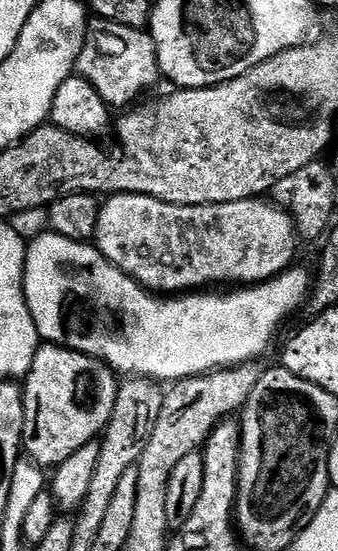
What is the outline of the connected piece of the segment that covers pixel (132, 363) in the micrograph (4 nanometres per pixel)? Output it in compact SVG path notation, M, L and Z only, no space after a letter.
M47 231L36 239L29 241L26 250L26 277L24 278L23 290L26 291L26 305L34 319L34 325L39 337L47 344L58 344L61 348L70 348L73 352L83 352L92 358L102 360L110 367L115 374L121 374L126 378L145 378L159 382L177 382L186 380L189 376L204 376L212 372L217 372L219 368L235 368L238 364L247 364L255 361L262 355L274 340L274 335L278 332L278 327L297 310L303 307L312 291L311 273L306 273L299 266L291 266L278 276L273 276L271 280L266 280L263 284L253 286L238 286L233 290L194 290L189 294L178 294L173 298L163 298L158 294L151 294L141 284L136 283L130 276L125 276L115 264L111 264L93 243L81 244L75 240L69 240L63 236L57 236L55 232Z

